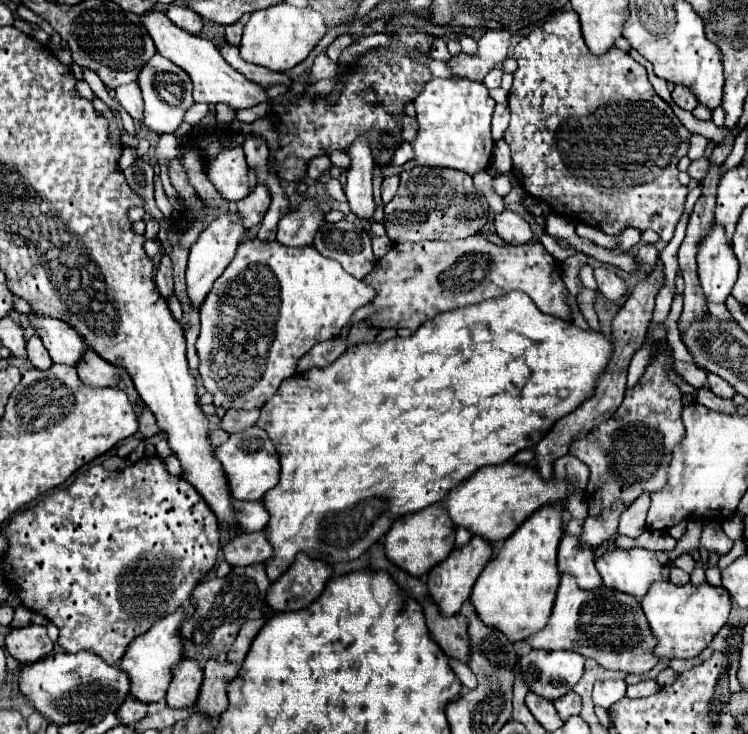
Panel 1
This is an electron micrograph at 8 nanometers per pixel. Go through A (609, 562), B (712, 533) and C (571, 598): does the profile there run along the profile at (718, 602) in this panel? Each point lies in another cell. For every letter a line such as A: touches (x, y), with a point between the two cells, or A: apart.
A: touches (651, 585)
B: apart
C: touches (650, 629)

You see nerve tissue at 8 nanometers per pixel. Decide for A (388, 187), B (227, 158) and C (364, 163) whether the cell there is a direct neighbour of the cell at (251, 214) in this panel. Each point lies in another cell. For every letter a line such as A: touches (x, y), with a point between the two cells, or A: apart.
A: apart
B: touches (244, 197)
C: apart

